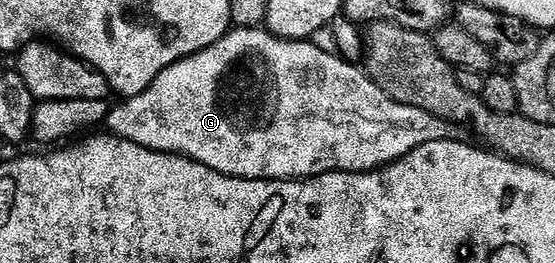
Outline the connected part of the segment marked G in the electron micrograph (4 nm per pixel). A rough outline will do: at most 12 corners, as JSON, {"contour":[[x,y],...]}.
{"contour":[[234,27],[110,107],[242,180],[371,172],[460,124]]}

